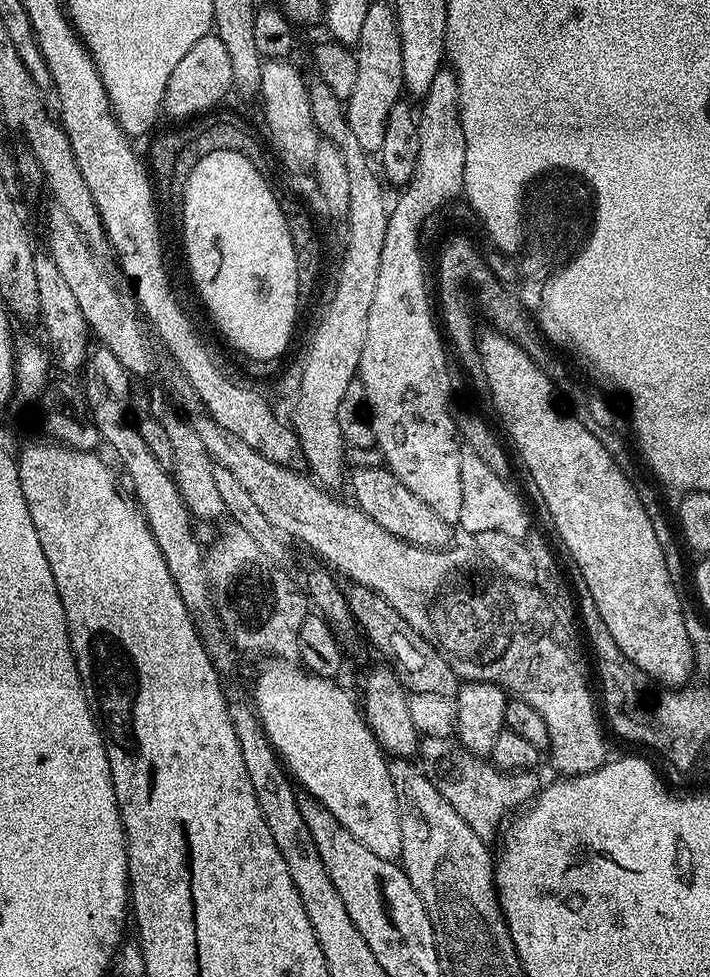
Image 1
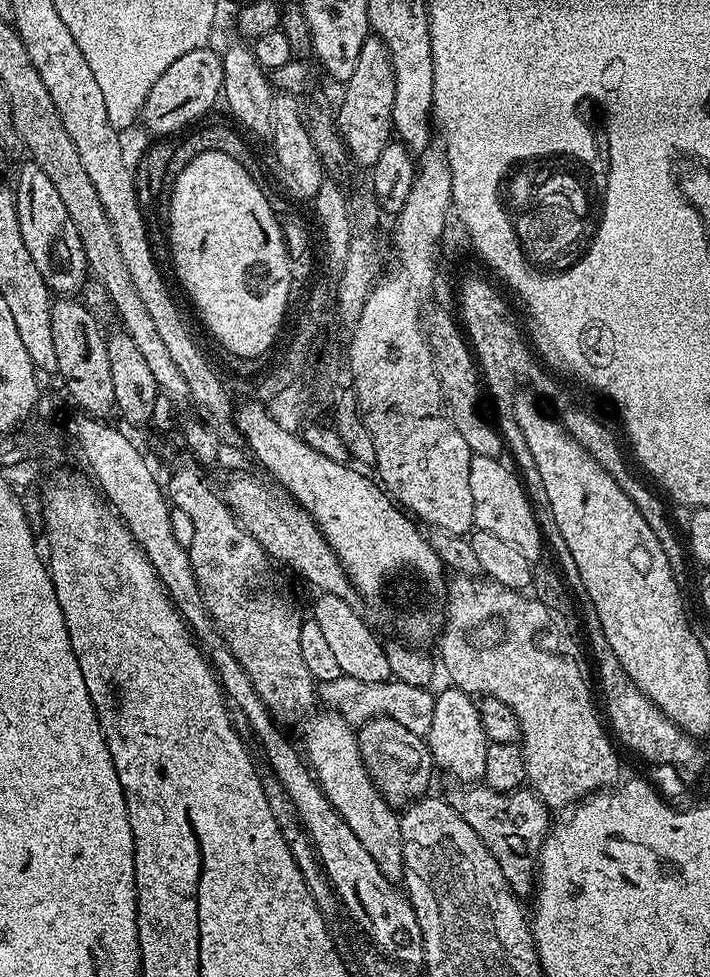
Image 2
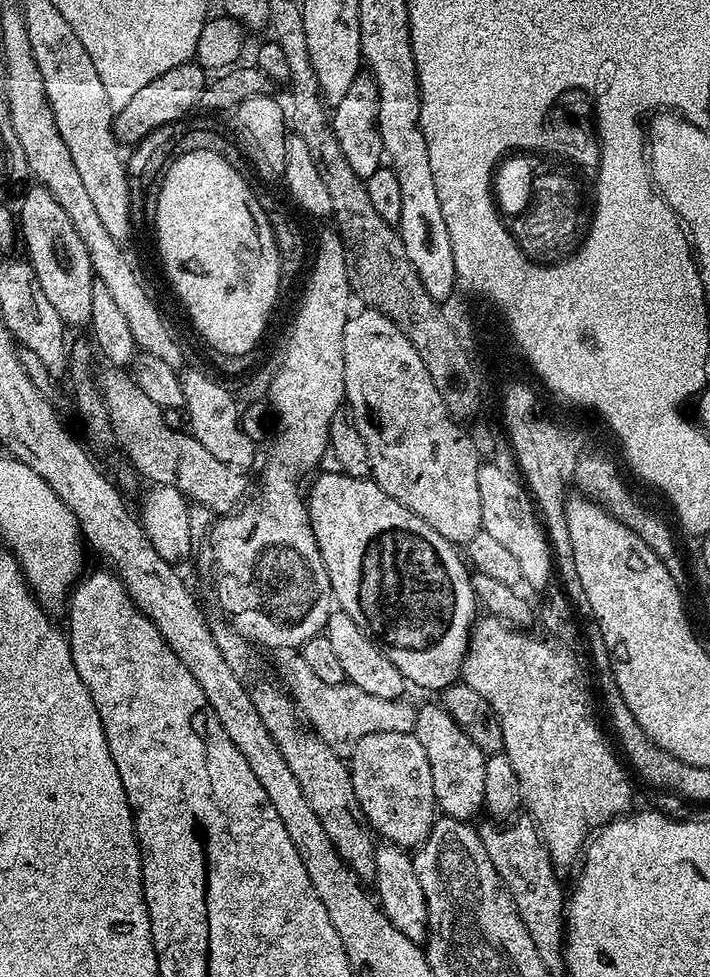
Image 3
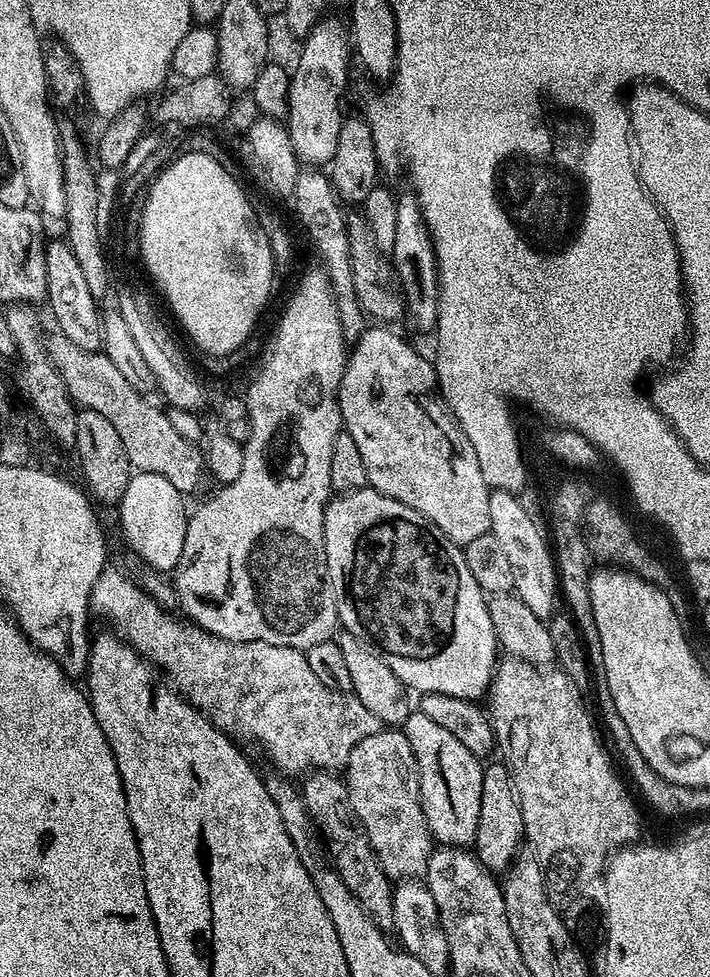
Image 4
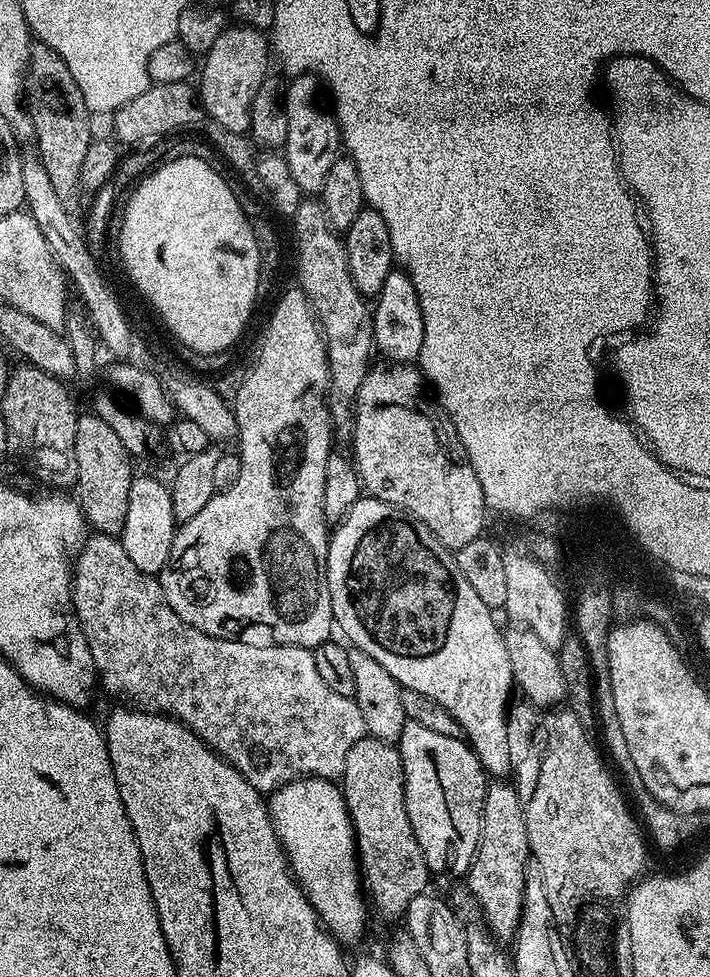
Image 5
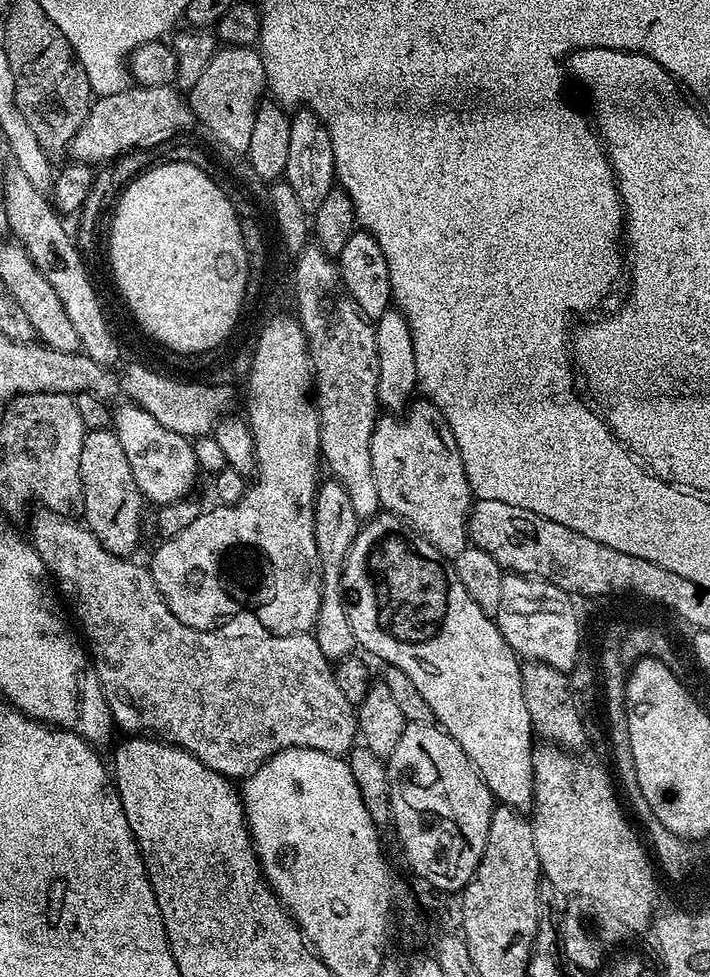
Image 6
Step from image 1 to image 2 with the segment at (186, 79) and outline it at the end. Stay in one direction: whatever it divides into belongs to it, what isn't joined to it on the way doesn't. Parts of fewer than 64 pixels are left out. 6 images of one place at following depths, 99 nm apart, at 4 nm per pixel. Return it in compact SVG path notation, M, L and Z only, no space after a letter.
M205 46L184 54L150 88L140 112L140 124L154 134L153 137L166 138L183 131L184 126L206 113L216 100L219 101L224 84L223 57L210 49Z

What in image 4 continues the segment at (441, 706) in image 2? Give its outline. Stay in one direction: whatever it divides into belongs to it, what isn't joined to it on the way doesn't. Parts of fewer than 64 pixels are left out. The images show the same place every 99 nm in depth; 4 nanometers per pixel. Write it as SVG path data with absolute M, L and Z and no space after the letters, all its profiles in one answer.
M418 710L409 711L406 722L402 726L406 738L409 739L410 747L414 752L414 758L418 764L440 764L444 770L444 776L448 780L448 794L450 794L450 810L454 810L454 820L452 826L454 828L444 828L444 824L434 824L434 830L440 830L436 835L437 841L443 836L450 838L450 846L468 846L476 839L476 831L478 824L474 824L474 820L478 820L478 810L482 810L482 774L484 769L481 761L474 754L470 754L470 750L466 750L466 746L462 746L462 742L458 742L458 738L454 738L454 734L450 734L442 726L437 726L431 718L426 718L426 714L422 714Z

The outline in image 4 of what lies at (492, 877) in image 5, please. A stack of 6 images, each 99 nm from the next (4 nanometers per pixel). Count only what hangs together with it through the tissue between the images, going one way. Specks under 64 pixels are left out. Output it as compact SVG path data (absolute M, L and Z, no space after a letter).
M485 763L483 769L482 810L478 810L478 830L474 841L474 851L480 864L489 872L503 874L512 865L512 861L516 859L525 843L522 806L516 797L516 787L507 764Z

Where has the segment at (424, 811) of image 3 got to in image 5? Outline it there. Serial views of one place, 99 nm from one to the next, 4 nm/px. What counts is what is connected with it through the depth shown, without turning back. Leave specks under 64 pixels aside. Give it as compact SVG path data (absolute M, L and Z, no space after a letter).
M369 736L359 739L346 756L342 791L352 828L356 831L362 880L371 901L373 898L386 919L396 920L399 916L401 919L410 902L429 891L430 873L422 846L418 846L414 826L410 826L410 814L406 812L404 771L399 749Z

